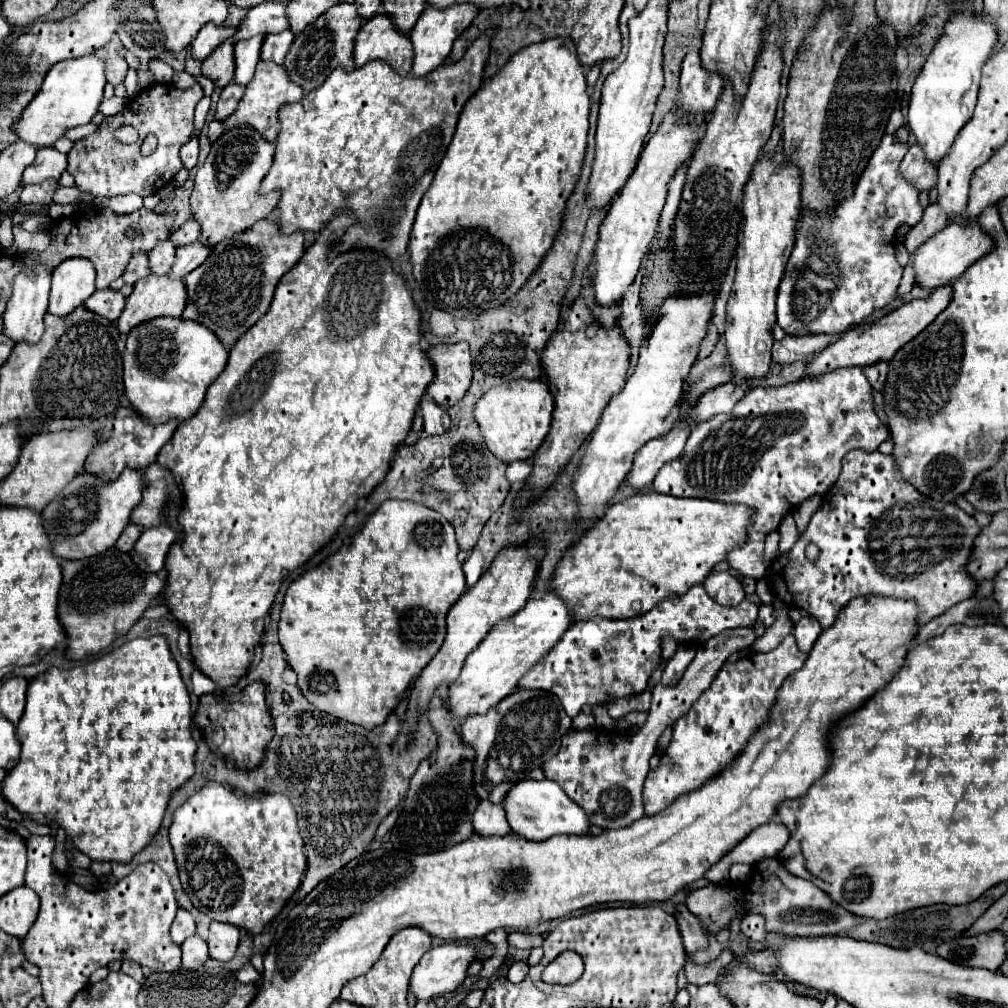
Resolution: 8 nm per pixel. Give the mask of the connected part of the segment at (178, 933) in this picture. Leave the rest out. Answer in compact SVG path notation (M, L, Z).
M178 909L176 913L176 919L170 927L170 937L176 945L182 945L184 939L188 939L190 935L196 933L196 925L194 925L194 919L192 915L186 911L186 909Z

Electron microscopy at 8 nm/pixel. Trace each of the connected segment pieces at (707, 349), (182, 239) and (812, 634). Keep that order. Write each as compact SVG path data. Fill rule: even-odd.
M710 323L710 329L708 329L708 333L706 333L706 337L704 337L702 345L700 345L698 359L704 359L704 357L708 357L708 355L712 353L712 349L714 349L716 341L718 341L718 329L716 329L716 325L712 325L712 323Z
M190 219L188 223L184 223L182 227L178 227L170 235L170 241L174 243L174 247L182 247L182 245L190 245L190 243L198 241L198 237L200 237L200 225L198 225L198 221Z
M802 617L796 625L794 625L794 637L798 643L798 649L802 649L804 653L808 653L814 645L814 641L818 639L818 635L822 633L822 627L818 625L818 621L814 621L814 617Z

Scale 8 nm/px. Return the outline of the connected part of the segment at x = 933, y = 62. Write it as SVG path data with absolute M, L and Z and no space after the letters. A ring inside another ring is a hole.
M952 13L944 25L938 43L916 77L908 107L908 129L918 145L924 147L926 159L940 161L952 147L958 131L970 121L978 101L982 65L990 59L994 41L998 41L998 29L982 21L982 13Z

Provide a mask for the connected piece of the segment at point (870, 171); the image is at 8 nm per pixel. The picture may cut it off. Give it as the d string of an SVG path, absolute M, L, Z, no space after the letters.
M886 133L858 179L852 197L846 197L834 205L834 209L824 213L810 213L808 209L802 211L796 245L778 287L778 325L788 335L844 333L862 323L874 311L898 299L902 267L894 255L894 235L898 225L916 227L924 215L924 209L918 203L918 189L914 189L906 177L898 177L898 165L906 153L908 145L900 143L896 135Z

